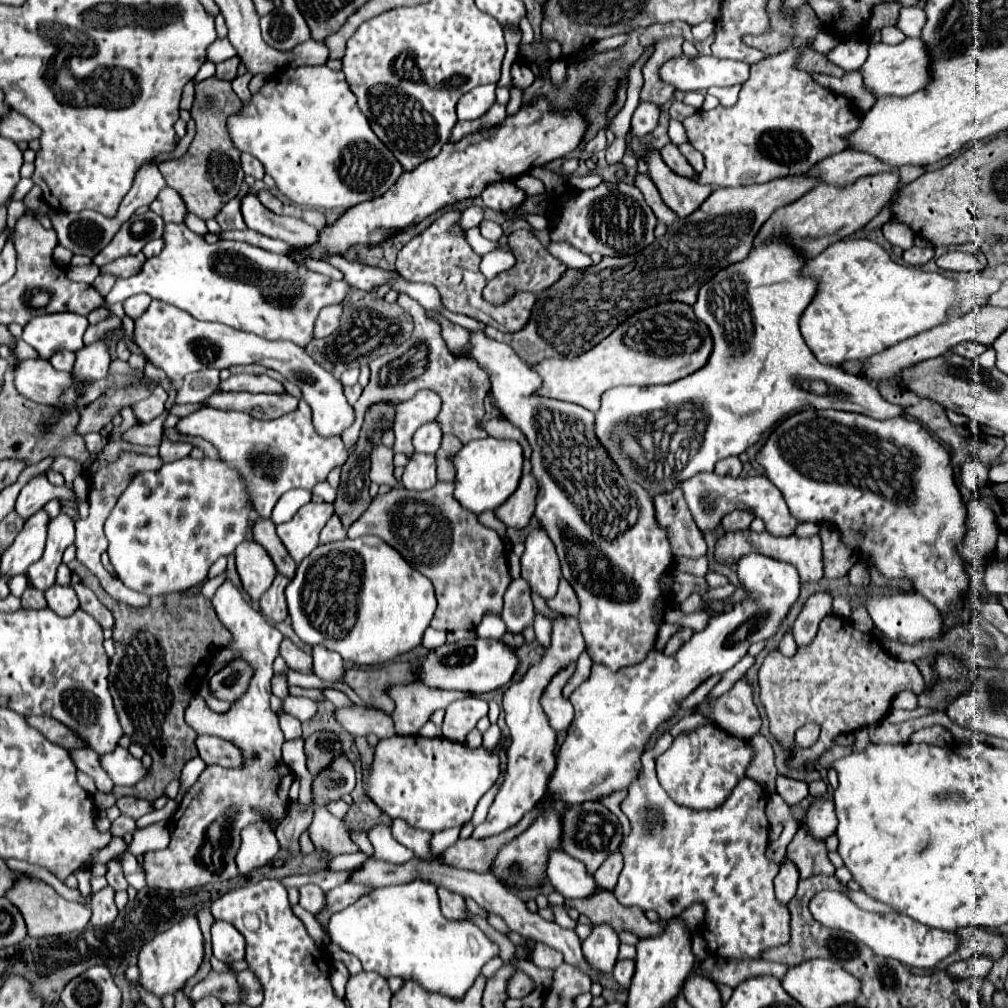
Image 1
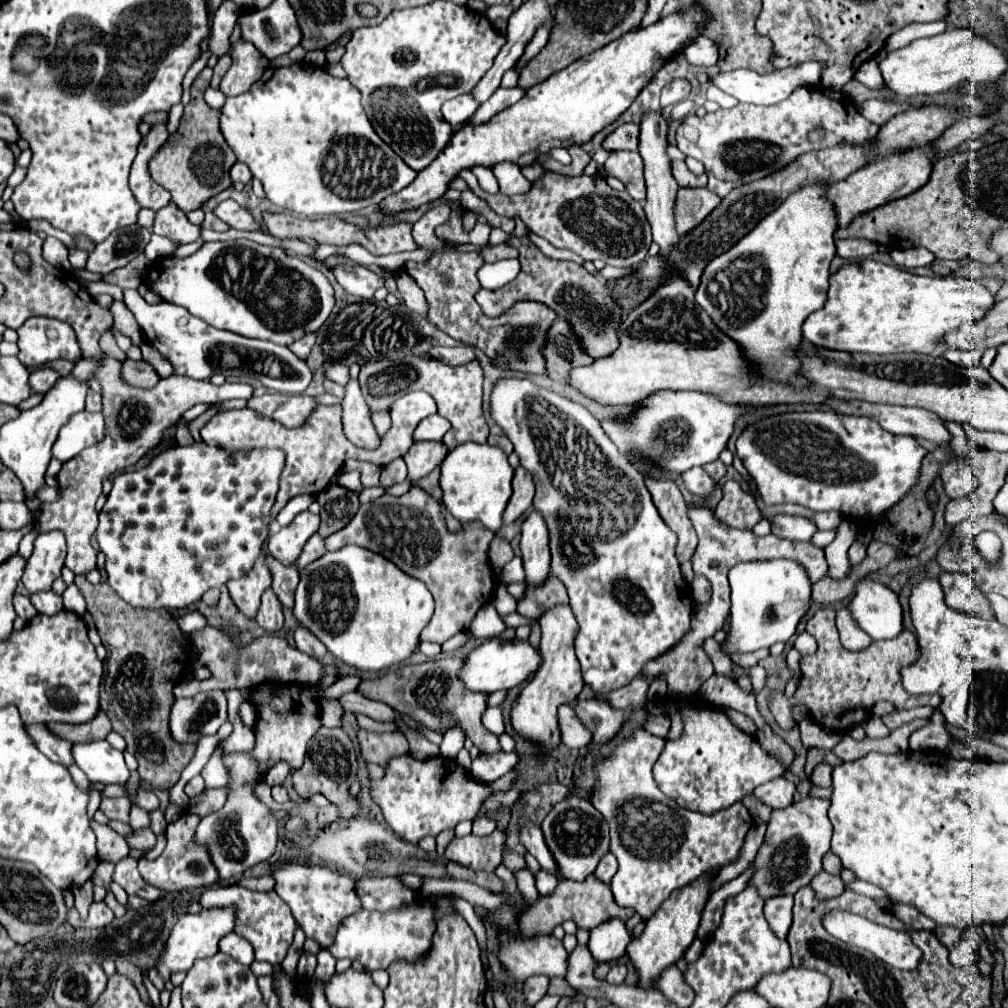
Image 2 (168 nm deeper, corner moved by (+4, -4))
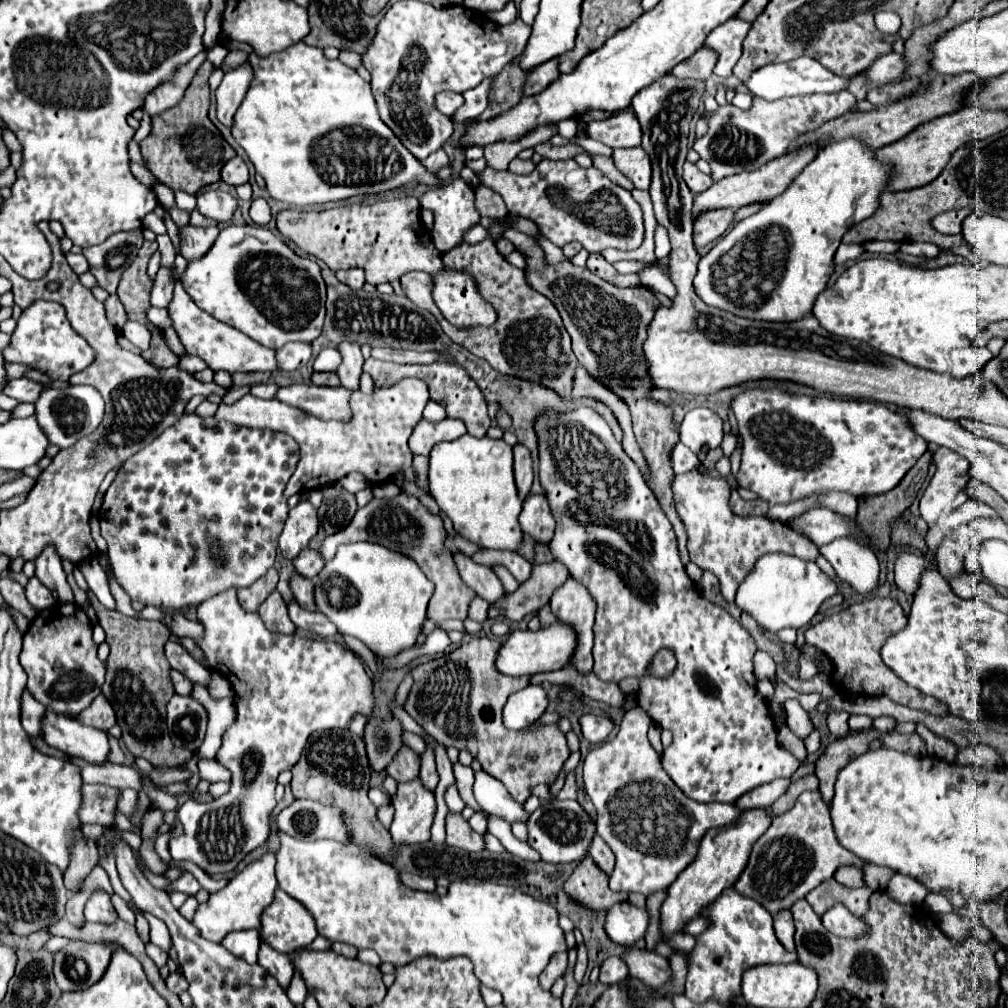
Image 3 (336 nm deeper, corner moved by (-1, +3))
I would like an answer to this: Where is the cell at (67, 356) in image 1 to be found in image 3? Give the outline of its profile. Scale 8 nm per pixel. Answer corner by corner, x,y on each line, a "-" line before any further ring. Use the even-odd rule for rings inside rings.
19,378
11,380
3,392
7,392
7,396
17,398
19,402
37,402
39,394
43,392
43,384
31,378

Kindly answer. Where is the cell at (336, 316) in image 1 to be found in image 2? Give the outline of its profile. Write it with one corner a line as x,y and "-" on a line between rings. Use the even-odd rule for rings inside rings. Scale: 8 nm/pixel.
304,335
300,341
292,343
288,349
294,351
294,355
298,355
300,359
306,359
310,355
310,349
312,349
314,341
316,341
316,335

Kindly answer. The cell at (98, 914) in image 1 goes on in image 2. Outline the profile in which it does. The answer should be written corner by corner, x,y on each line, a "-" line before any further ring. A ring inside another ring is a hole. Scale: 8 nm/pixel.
102,901
102,903
92,903
90,905
90,913
88,913
88,919
84,921
84,925
88,929
94,929
94,927
106,927
110,925
114,919
114,913
108,909
108,905

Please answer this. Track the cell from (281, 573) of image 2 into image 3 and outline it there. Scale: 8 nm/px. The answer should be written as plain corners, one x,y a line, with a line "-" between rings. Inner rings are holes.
297,572
291,574
289,578
289,586
291,586
291,592
293,592
293,598
299,606
307,608
307,610
315,610
315,604
313,604
313,582
307,580
305,576
297,576

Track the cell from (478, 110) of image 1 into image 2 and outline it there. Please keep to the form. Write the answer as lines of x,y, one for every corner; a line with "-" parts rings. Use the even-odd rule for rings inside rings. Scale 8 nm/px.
460,95
442,105
442,115
452,127
458,127
464,121
468,121
476,109
478,109
478,103
474,103
472,95

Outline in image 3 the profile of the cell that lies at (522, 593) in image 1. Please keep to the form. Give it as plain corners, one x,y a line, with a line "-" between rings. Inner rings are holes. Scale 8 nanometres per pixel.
455,554
455,562
457,562
457,568
459,568
463,582
471,590
475,590
477,596
481,596
493,604
499,602
503,596
507,596
501,580
497,578
497,574
489,566
477,564
465,554

